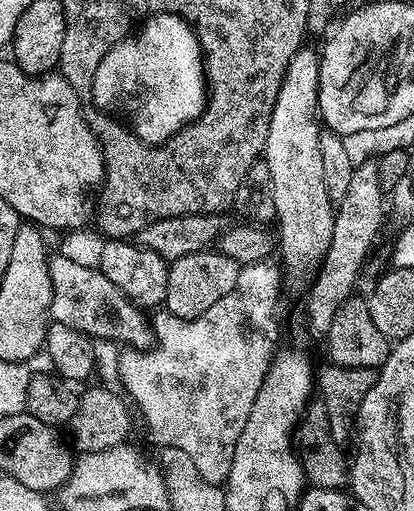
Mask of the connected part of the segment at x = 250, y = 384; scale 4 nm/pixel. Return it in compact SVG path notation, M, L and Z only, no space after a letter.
M263 261L261 263L247 263L239 266L236 285L232 293L220 297L208 313L200 313L200 317L195 319L181 319L170 314L169 311L162 309L157 312L158 316L153 316L152 330L156 342L145 349L126 349L121 352L119 357L119 377L122 382L122 390L128 396L129 402L142 414L142 419L146 422L146 427L150 430L150 435L156 442L162 443L163 448L176 451L184 450L192 457L193 464L199 470L200 477L212 484L225 484L228 473L232 469L232 457L236 453L236 441L240 441L240 433L244 433L244 421L248 421L248 413L252 413L252 405L256 401L256 393L260 393L260 385L263 377L268 373L270 364L274 362L278 343L278 311L274 306L278 303L278 290L282 287L283 272L273 267L273 262Z

